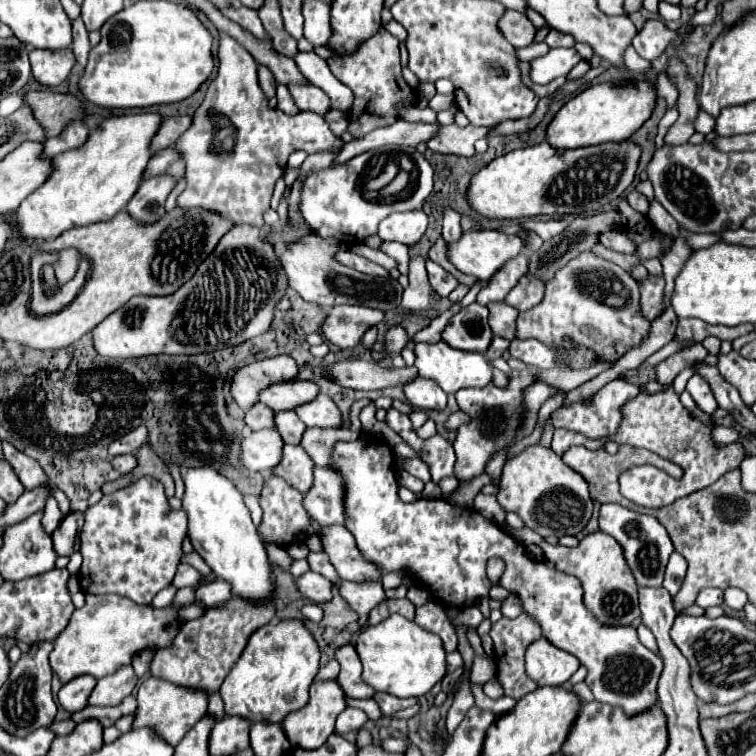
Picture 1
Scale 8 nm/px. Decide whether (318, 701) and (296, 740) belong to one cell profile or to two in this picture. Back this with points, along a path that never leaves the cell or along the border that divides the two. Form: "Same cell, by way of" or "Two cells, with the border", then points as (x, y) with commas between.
Same cell, by way of (314, 705), (294, 737)

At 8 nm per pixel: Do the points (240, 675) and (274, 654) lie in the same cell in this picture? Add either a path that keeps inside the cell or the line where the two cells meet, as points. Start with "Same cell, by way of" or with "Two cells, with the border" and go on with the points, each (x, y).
Same cell, by way of (250, 673)

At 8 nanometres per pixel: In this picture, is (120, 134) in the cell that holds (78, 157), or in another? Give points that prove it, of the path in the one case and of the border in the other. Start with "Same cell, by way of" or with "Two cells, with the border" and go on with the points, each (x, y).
Same cell, by way of (97, 142)

